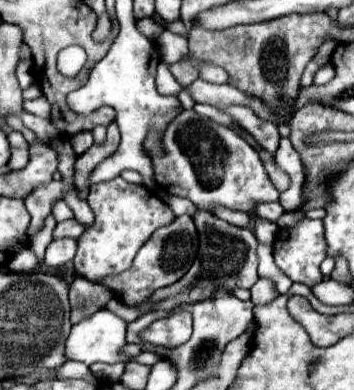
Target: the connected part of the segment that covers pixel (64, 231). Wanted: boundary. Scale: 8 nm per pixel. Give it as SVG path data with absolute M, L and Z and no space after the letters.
M69 219L69 221L61 221L55 227L53 239L63 239L63 237L71 237L71 239L79 239L79 235L83 233L83 225L77 219Z

